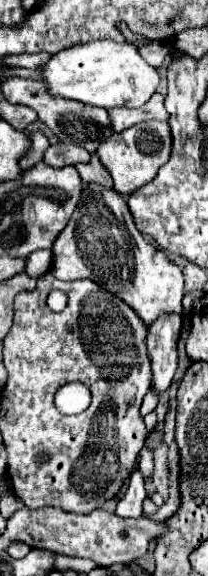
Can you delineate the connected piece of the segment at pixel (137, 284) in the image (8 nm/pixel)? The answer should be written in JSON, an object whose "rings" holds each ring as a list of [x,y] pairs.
{"rings":[[[83,184],[79,204],[69,220],[69,224],[61,230],[53,244],[53,264],[51,264],[53,276],[59,280],[79,280],[89,278],[97,284],[101,284],[105,290],[113,292],[115,296],[121,296],[135,312],[145,320],[145,324],[151,324],[161,312],[181,312],[181,300],[183,300],[183,274],[181,270],[169,260],[165,252],[157,252],[157,248],[147,242],[141,232],[133,224],[133,216],[127,208],[125,198],[113,190],[105,188],[101,184]]]}

